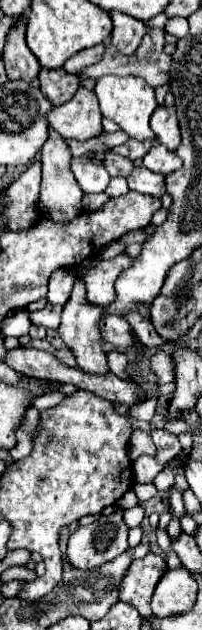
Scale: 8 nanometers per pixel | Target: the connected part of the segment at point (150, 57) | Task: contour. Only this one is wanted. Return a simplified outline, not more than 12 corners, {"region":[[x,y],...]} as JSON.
{"region":[[148,28],[138,50],[124,56],[106,40],[88,78],[140,76],[152,88],[170,84],[172,58],[164,30]]}

